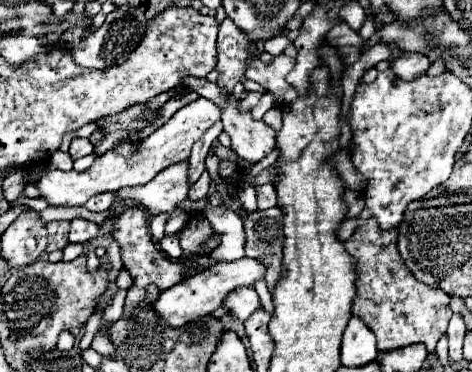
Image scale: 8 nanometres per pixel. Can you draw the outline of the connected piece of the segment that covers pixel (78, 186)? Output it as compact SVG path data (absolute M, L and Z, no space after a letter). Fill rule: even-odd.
M200 97L200 99L192 101L190 105L182 107L180 111L176 111L174 117L170 117L168 123L158 127L144 141L140 141L132 149L130 157L124 157L124 155L110 149L104 155L96 157L92 167L82 171L82 173L78 173L78 171L46 171L46 175L36 183L36 187L50 205L56 205L56 207L80 207L90 197L94 197L98 193L106 193L106 191L116 193L120 187L126 187L126 185L144 185L144 183L152 181L162 169L166 169L166 167L170 167L174 163L186 161L190 157L192 145L218 119L220 119L218 107L214 107L214 103L210 103L208 99Z

